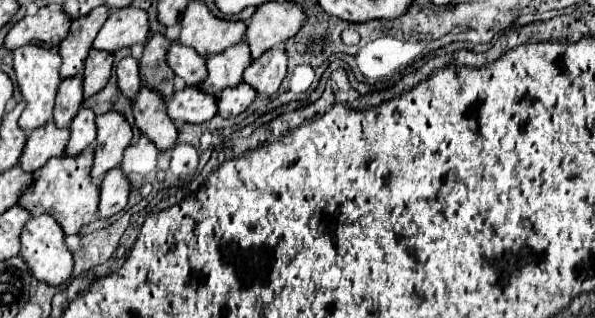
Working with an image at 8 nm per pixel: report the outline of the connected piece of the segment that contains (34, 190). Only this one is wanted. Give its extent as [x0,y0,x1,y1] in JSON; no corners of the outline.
[17,149,97,235]

